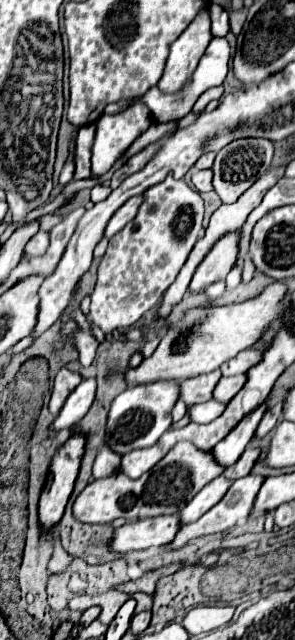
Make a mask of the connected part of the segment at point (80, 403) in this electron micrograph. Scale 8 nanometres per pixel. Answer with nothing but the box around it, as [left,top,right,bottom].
[53,378,97,430]

